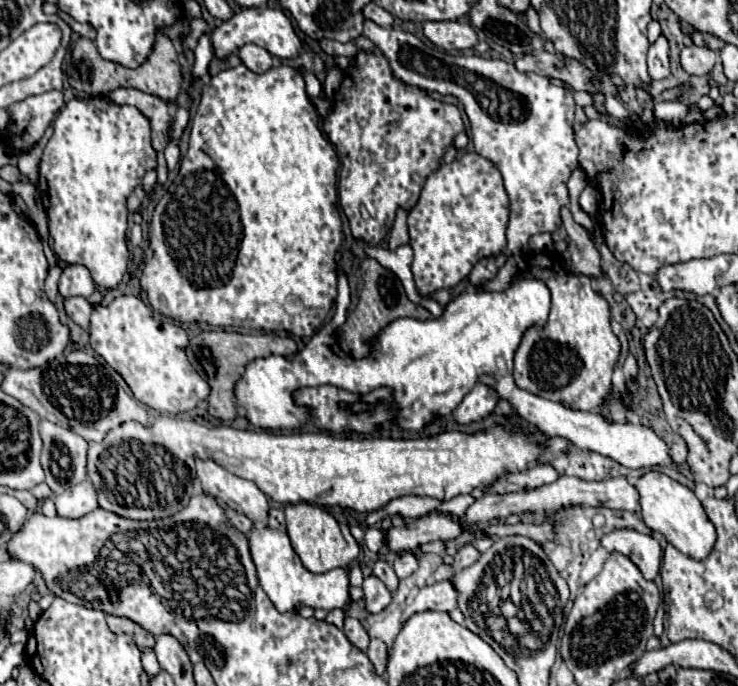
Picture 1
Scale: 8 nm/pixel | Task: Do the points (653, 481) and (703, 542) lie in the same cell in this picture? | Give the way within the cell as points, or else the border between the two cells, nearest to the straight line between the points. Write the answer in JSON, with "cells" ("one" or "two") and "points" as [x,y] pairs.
{"cells":"one","points":[[668,506]]}

